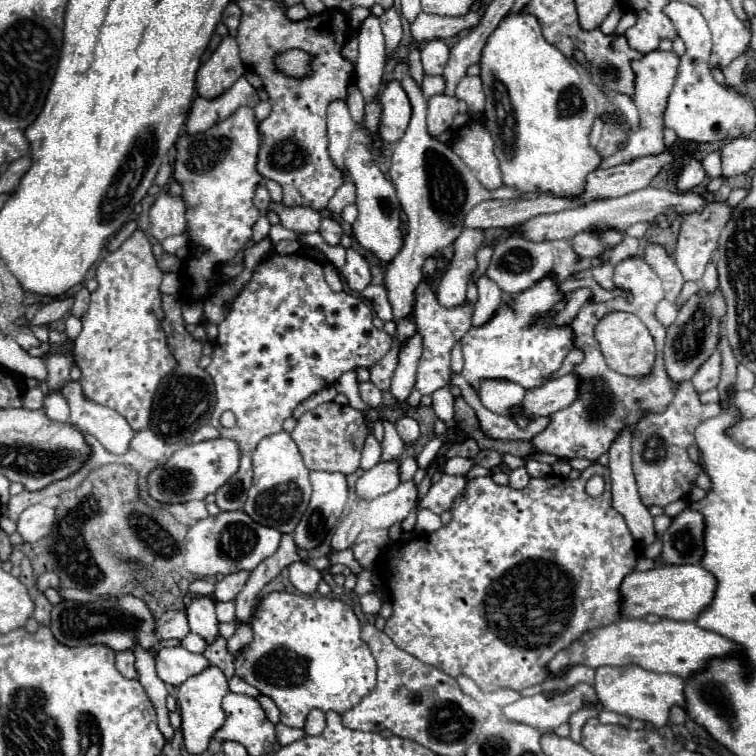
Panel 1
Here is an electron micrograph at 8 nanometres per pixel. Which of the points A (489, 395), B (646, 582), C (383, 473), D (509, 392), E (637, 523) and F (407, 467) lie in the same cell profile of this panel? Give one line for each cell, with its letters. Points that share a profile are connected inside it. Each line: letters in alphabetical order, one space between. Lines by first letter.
A D
B
C
E
F

